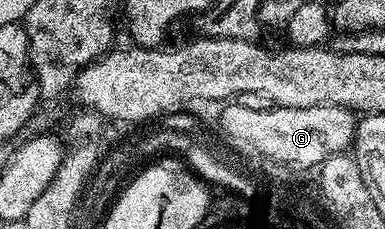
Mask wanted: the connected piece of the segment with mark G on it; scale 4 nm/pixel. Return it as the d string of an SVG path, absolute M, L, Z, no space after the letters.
M231 106L225 117L225 126L230 136L243 139L243 144L252 144L253 150L267 152L267 156L276 156L279 160L285 160L300 169L318 169L330 156L347 152L355 143L356 125L356 113L350 108L337 106L308 108L272 106L265 110L245 110Z

